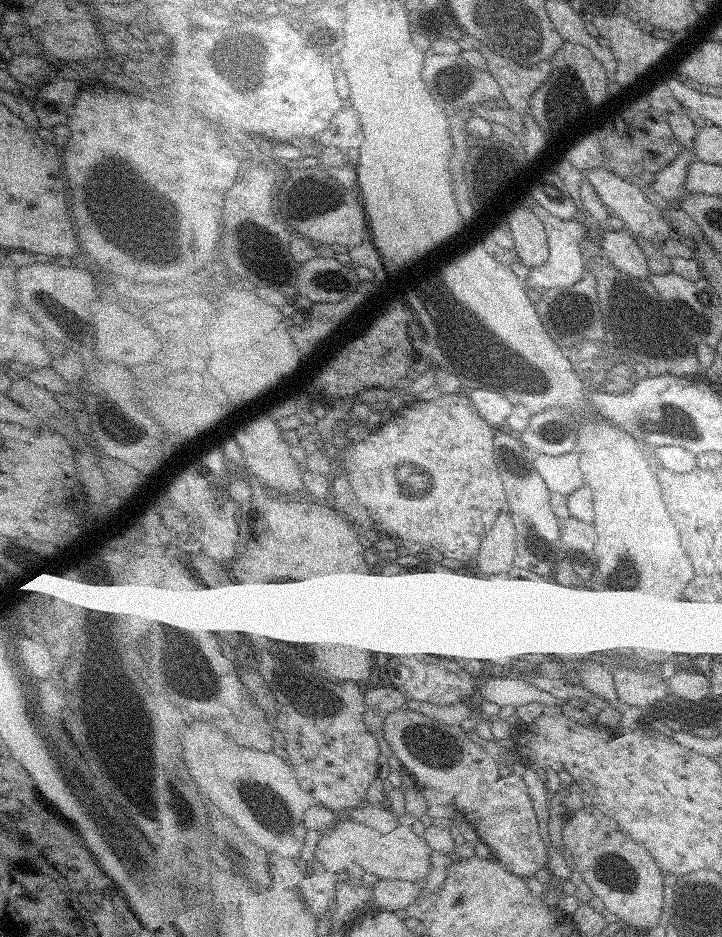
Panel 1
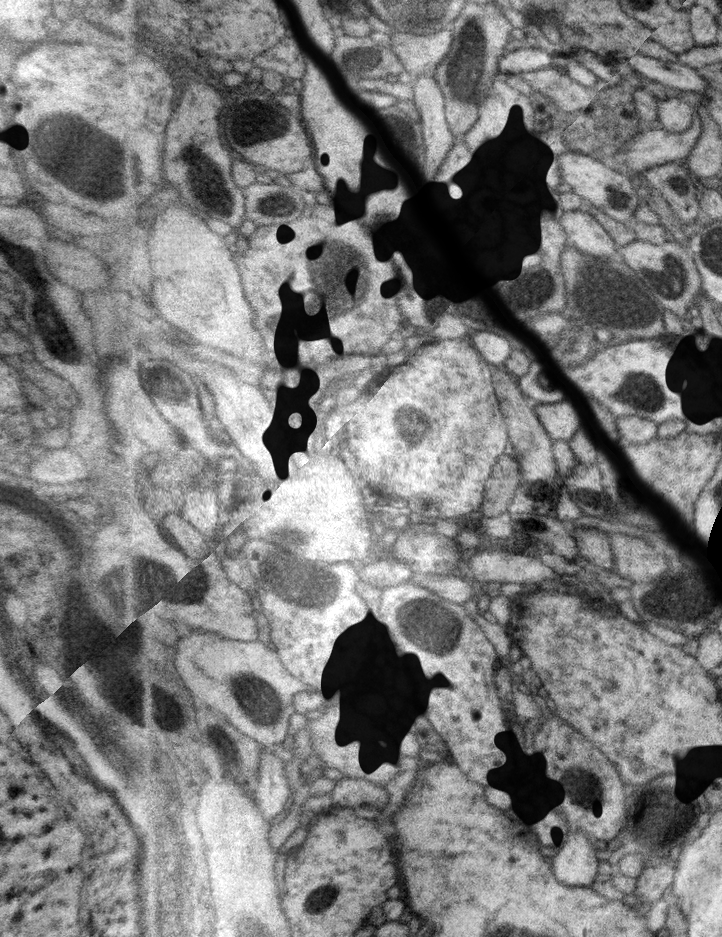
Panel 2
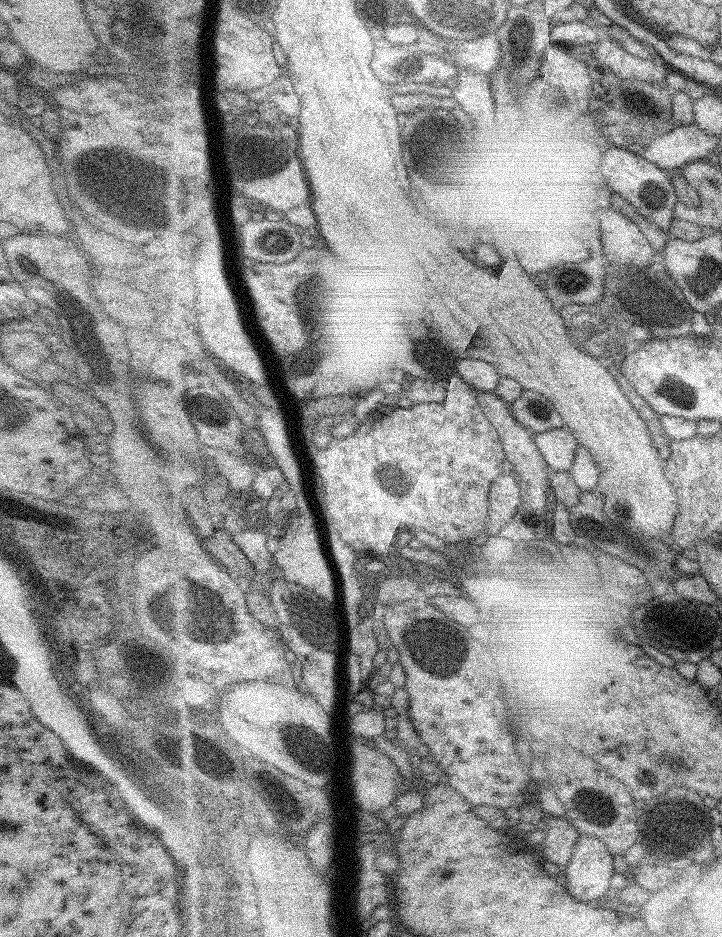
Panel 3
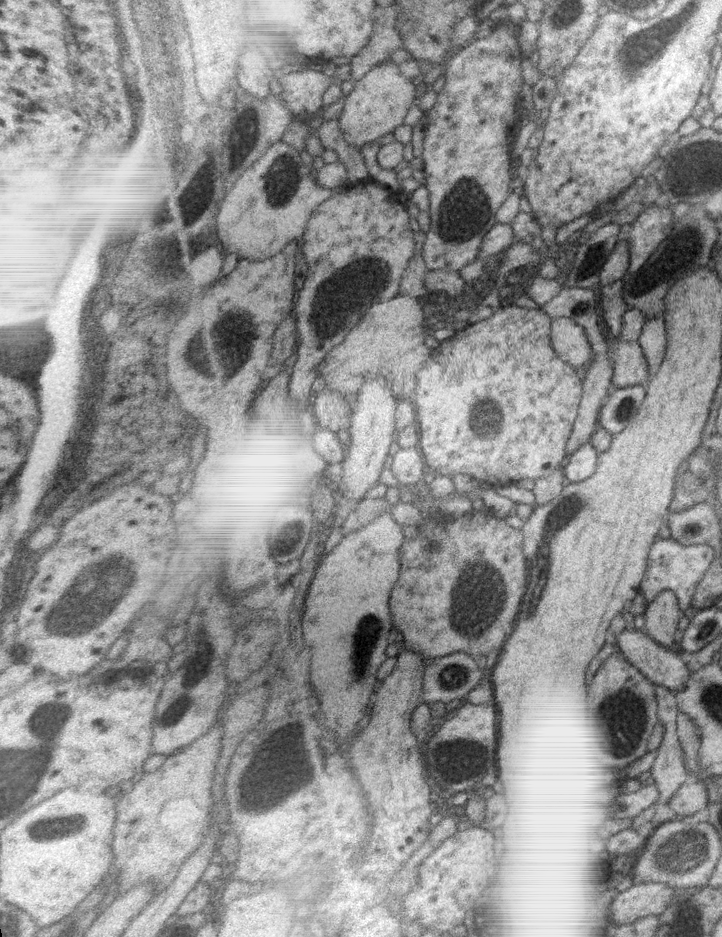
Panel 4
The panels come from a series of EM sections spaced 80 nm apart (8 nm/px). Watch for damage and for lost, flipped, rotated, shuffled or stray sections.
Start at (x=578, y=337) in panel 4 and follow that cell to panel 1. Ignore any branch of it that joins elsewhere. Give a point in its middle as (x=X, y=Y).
(x=500, y=550)

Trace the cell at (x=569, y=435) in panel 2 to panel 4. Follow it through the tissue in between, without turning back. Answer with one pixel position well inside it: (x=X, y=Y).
(x=631, y=368)

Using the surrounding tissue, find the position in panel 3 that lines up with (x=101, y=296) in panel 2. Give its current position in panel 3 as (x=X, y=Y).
(x=142, y=326)

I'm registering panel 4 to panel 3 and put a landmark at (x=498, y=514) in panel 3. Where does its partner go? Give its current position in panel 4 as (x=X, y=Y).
(x=554, y=323)

